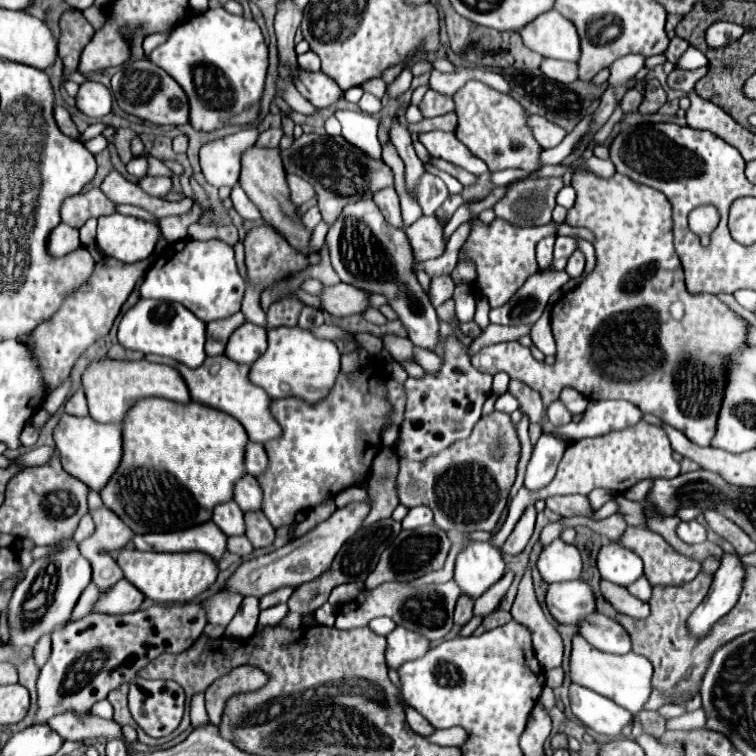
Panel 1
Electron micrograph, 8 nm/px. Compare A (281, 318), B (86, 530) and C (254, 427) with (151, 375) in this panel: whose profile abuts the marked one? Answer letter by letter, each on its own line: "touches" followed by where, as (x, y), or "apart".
A: apart
B: apart
C: touches (177, 372)

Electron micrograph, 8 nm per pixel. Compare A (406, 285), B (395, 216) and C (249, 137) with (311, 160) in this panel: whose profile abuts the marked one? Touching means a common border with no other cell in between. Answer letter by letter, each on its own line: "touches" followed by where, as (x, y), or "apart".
A: touches (347, 205)
B: touches (380, 190)
C: apart

